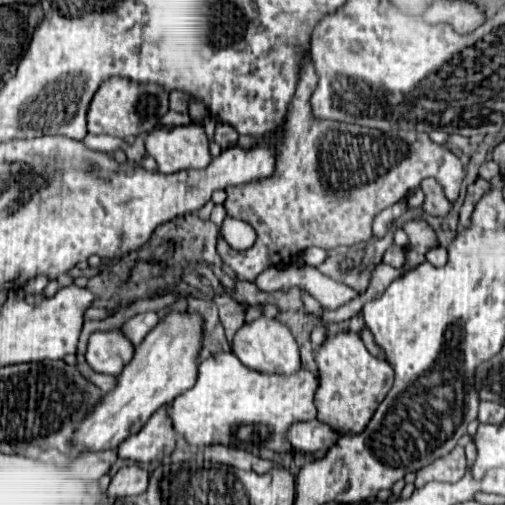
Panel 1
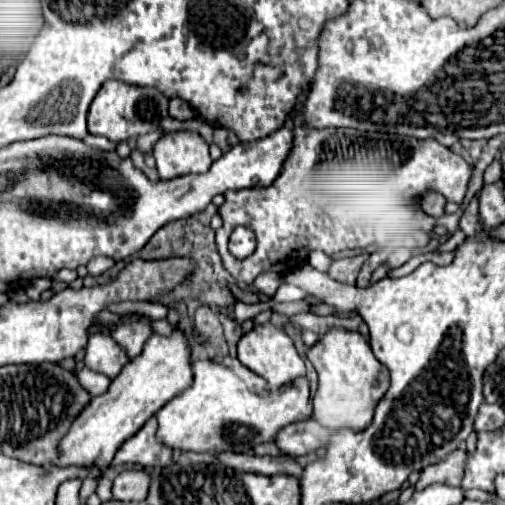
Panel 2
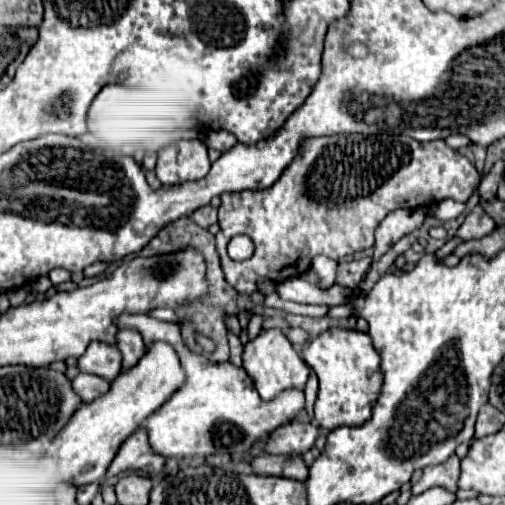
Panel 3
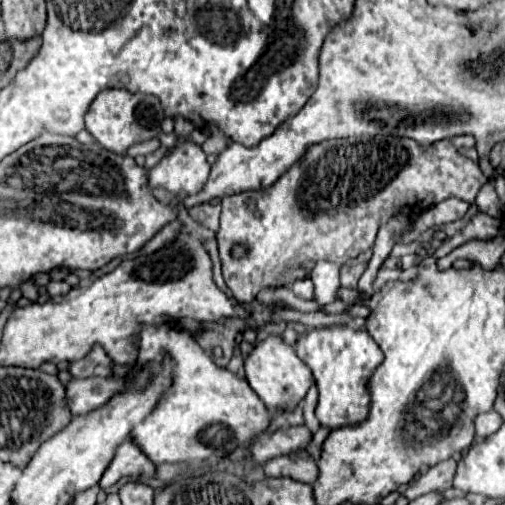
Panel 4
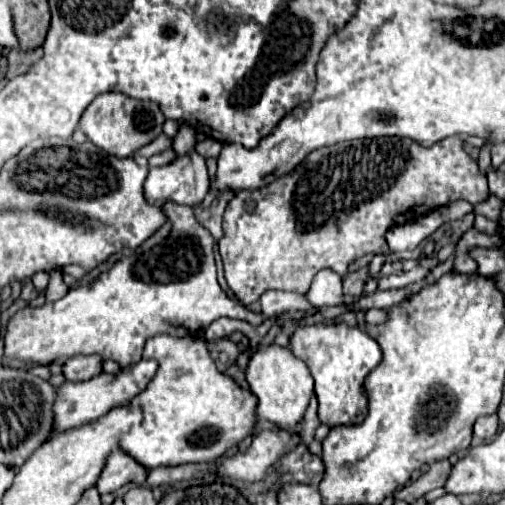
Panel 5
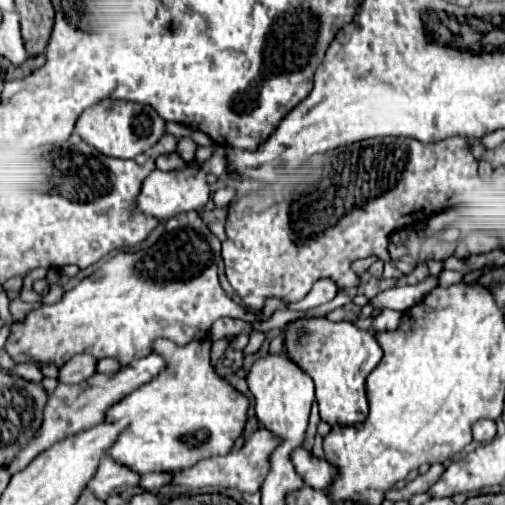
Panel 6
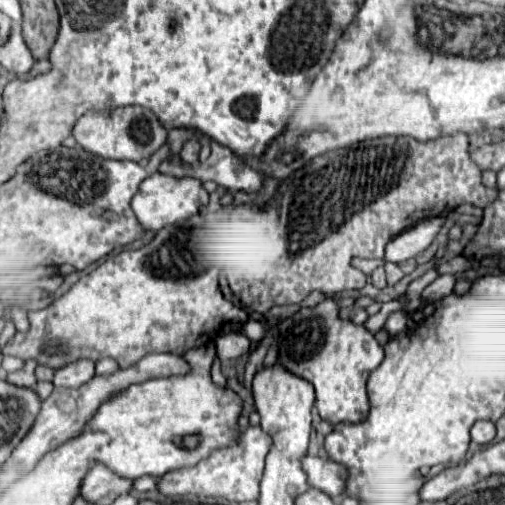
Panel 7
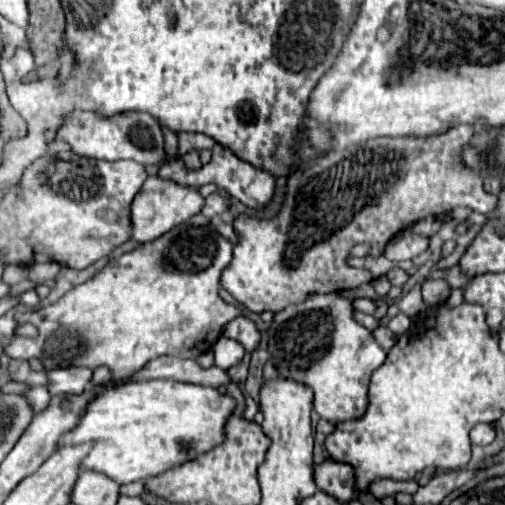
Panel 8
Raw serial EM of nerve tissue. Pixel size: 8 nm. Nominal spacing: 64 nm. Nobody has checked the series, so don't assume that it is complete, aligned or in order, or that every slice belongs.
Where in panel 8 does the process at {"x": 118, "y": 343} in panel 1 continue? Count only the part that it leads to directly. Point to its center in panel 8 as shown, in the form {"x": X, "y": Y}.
{"x": 70, "y": 380}

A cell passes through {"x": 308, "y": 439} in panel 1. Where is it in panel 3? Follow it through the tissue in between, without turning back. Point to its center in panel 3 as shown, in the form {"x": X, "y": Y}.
{"x": 294, "y": 439}

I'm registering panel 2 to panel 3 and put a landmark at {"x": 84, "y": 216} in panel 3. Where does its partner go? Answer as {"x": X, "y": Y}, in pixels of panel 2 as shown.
{"x": 84, "y": 216}

